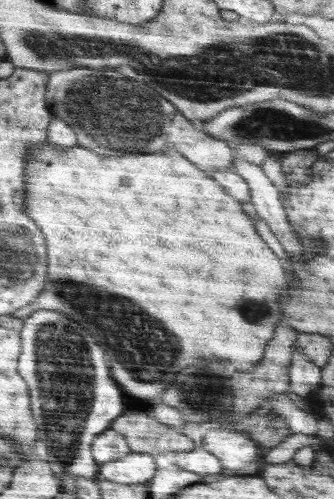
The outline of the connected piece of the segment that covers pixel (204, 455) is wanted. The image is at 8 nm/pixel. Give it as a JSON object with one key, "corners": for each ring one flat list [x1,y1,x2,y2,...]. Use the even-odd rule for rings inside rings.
{"corners":[[202,447,193,448,186,452,173,452,172,457,176,466,202,476,216,476,223,473,224,467,211,452]]}

